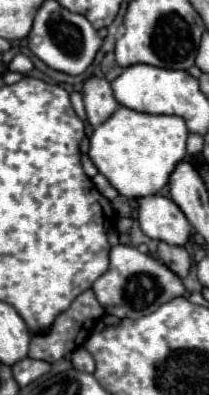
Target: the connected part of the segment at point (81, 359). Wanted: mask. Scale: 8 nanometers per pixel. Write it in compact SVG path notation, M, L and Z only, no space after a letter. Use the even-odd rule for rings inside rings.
M78 348L78 350L72 354L72 364L74 364L76 370L94 372L94 358L92 358L84 348Z

